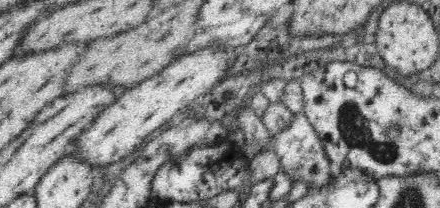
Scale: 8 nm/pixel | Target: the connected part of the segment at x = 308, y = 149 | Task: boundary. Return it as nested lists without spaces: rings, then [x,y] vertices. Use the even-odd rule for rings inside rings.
[[[295,113],[291,125],[274,139],[273,151],[281,161],[281,171],[291,175],[295,182],[305,182],[308,188],[322,188],[332,177],[329,157],[322,146],[319,134],[312,129],[304,113]]]

